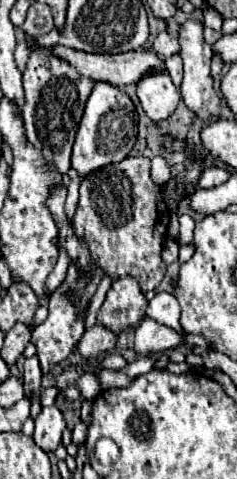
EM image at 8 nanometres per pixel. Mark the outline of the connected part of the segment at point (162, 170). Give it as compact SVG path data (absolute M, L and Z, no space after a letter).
M155 156L155 158L151 160L151 180L153 180L155 184L163 186L163 184L169 182L169 178L171 178L171 164L169 164L165 158Z

